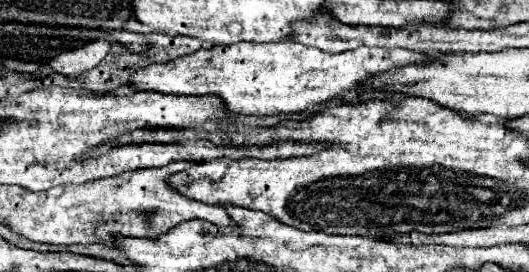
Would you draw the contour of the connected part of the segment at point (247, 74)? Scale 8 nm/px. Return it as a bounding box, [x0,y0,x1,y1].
[130,40,428,116]

